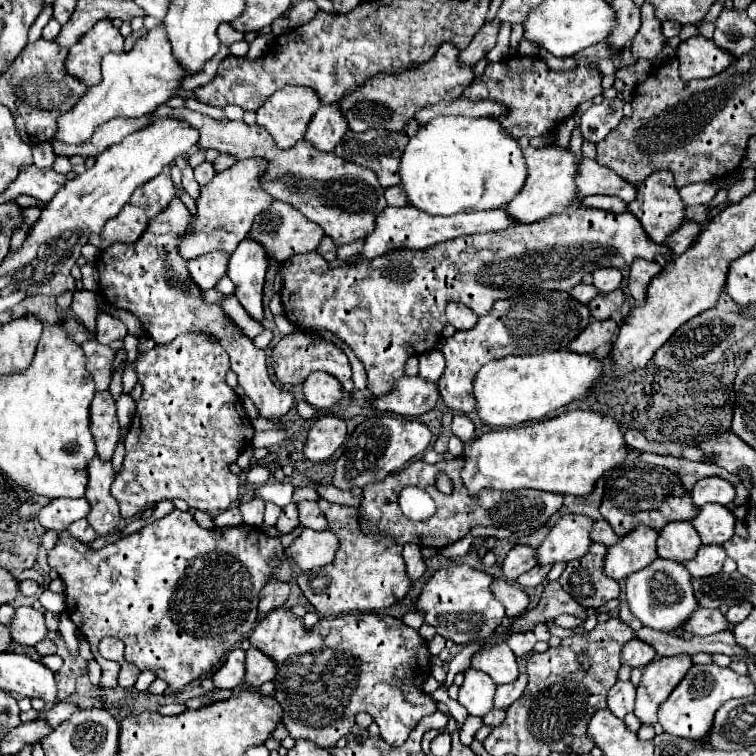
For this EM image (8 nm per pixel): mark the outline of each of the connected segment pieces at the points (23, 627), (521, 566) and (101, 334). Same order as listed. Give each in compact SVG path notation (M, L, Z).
M26 606L16 608L14 618L8 624L8 630L12 642L18 646L34 646L36 642L44 640L48 632L44 626L44 614Z
M516 546L502 560L502 574L504 574L506 580L514 582L520 574L528 572L534 566L536 566L536 562L534 562L534 550L526 548L526 546Z
M106 312L98 314L98 318L96 318L96 340L100 344L112 344L116 340L122 340L124 336L126 336L126 326L118 318L114 318Z

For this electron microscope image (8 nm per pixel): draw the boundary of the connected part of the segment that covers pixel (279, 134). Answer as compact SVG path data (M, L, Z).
M286 86L278 92L274 92L258 110L256 110L256 124L266 128L270 136L274 138L278 148L290 148L298 140L304 138L306 122L310 122L312 114L318 110L320 98L314 94L314 90L304 86Z

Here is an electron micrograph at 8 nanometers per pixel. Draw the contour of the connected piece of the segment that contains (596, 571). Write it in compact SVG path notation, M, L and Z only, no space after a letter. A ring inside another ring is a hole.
M592 542L590 552L574 562L568 562L562 576L558 578L560 586L580 604L590 608L600 608L612 598L618 598L620 584L602 574L602 560L606 546Z

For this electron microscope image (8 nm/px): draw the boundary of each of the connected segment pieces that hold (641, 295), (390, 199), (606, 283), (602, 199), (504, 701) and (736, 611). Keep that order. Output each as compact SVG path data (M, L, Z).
M636 258L630 264L628 270L628 290L632 294L632 298L636 300L636 304L642 304L646 298L646 286L650 282L650 278L654 278L654 274L658 274L662 270L662 266L658 262L650 262L650 260L642 260Z
M400 186L386 188L384 196L386 196L388 206L404 206L404 204L408 204L408 202L406 202L406 198L402 198L402 188L400 188Z
M598 268L592 272L592 284L600 292L612 292L620 286L620 282L622 282L622 274L618 268Z
M588 196L588 198L584 198L584 206L608 210L614 214L626 212L626 202L622 202L620 198L614 198L614 196Z
M520 674L514 682L508 682L508 684L498 686L496 688L496 696L494 696L494 706L506 710L512 702L516 702L524 694L526 684L528 684L528 676L526 674Z
M748 602L738 604L738 606L732 606L732 608L728 608L728 612L726 612L726 620L728 620L732 626L736 626L736 624L740 624L740 622L750 614L750 610L752 610L752 606L750 606Z

